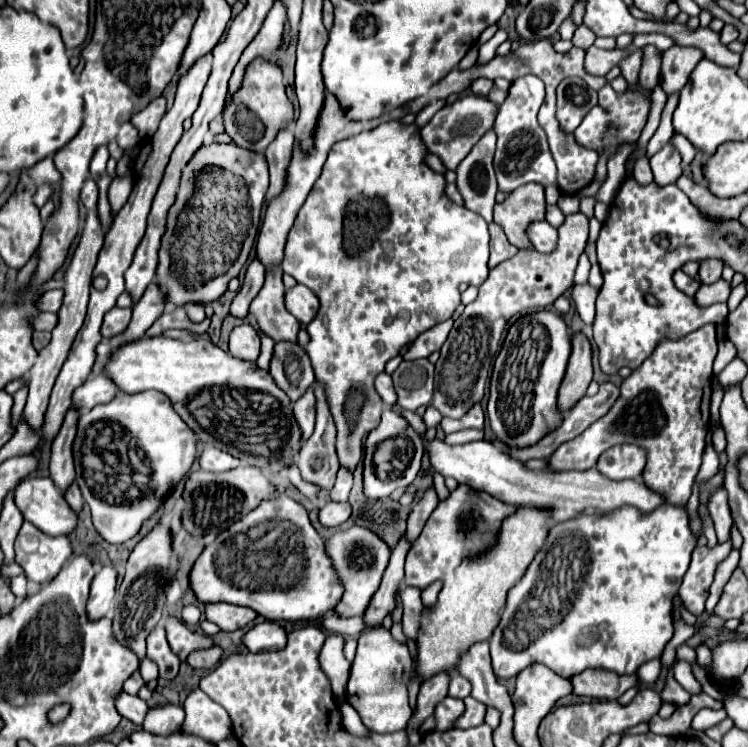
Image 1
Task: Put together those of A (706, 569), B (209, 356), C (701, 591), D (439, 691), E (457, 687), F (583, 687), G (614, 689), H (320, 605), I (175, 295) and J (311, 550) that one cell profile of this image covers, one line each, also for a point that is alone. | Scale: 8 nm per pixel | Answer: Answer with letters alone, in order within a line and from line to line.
A C
B
D
E
F G
H J
I

